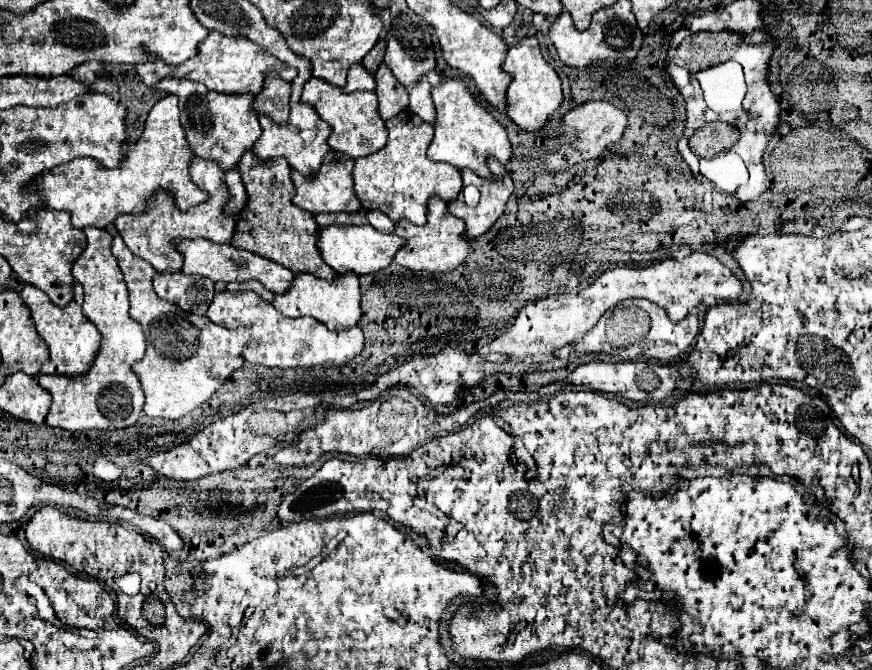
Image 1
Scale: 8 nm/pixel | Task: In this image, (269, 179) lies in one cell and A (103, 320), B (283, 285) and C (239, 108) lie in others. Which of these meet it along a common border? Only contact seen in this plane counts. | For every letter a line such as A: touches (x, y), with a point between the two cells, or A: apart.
A: apart
B: touches (264, 257)
C: touches (242, 156)

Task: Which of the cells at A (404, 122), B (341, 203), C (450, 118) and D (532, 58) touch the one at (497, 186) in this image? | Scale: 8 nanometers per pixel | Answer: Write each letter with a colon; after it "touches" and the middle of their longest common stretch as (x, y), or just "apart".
A: touches (461, 178)
B: apart
C: touches (478, 174)
D: apart

